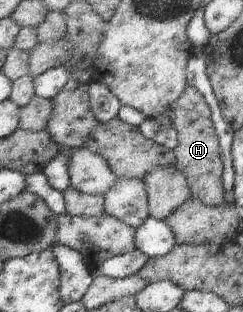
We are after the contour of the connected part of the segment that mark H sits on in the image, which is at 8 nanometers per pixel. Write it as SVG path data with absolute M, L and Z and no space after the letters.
M187 86L183 94L173 104L173 128L177 132L178 144L174 148L176 169L186 176L191 191L191 199L201 204L219 206L224 203L224 165L220 153L217 131L211 120L211 109L201 93Z

